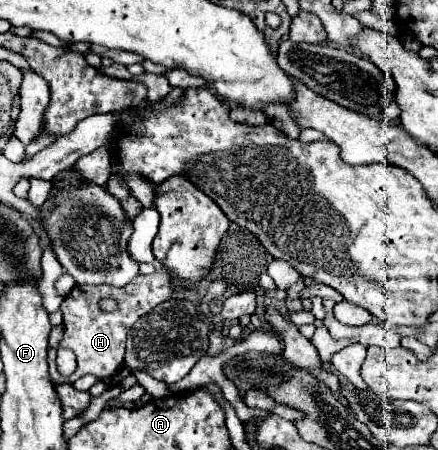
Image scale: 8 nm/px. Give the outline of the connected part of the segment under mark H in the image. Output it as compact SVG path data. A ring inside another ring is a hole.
M161 266L157 272L153 274L139 274L133 282L129 282L123 288L115 288L115 286L75 286L63 300L61 304L61 312L63 312L63 340L59 346L69 348L75 352L77 356L77 370L71 376L63 376L57 370L55 358L57 358L57 350L49 348L49 374L51 380L55 384L71 384L77 378L85 376L85 374L93 374L99 380L105 380L109 376L113 376L115 372L119 372L123 368L123 354L125 354L125 336L129 332L129 328L137 322L137 318L141 318L143 314L147 314L151 308L155 308L157 304L173 298L175 284L173 284L175 276L171 274L171 270L167 270L165 266ZM111 296L119 302L117 310L111 314L103 314L99 310L99 300Z

